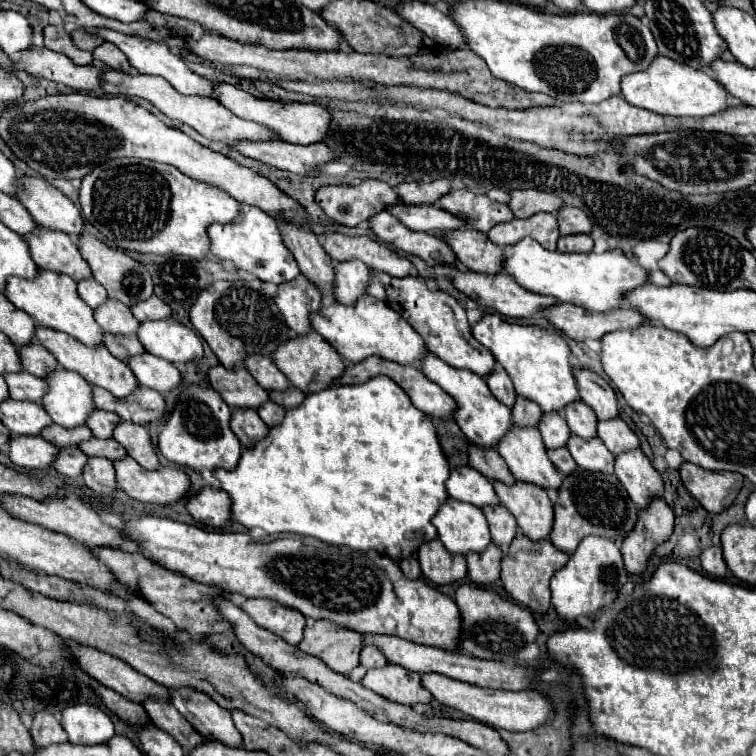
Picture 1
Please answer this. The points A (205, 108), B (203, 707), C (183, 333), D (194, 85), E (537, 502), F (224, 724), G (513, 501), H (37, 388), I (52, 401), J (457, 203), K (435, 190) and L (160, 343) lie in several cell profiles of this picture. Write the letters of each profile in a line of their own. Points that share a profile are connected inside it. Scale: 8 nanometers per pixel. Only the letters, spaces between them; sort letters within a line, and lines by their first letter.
A
B F
C L
D
E G
H
I
J
K

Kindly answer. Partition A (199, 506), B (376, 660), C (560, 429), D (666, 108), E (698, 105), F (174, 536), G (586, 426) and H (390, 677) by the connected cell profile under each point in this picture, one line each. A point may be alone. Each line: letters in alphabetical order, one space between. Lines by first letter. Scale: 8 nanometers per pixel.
A
B
C
D E
F
G
H

